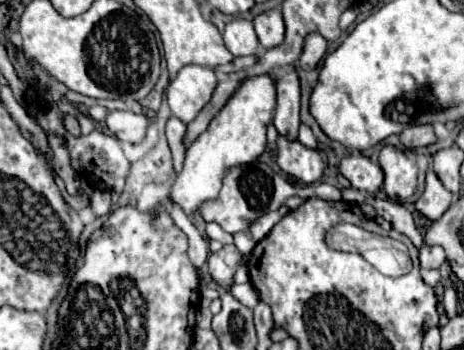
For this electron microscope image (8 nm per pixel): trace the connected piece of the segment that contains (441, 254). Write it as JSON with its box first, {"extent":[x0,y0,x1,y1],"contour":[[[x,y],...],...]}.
{"extent":[419,245,445,269],"contour":[[[423,245],[421,251],[419,251],[419,261],[421,261],[421,267],[439,269],[441,263],[445,263],[445,251],[443,251],[443,247],[427,247],[427,245]]]}

